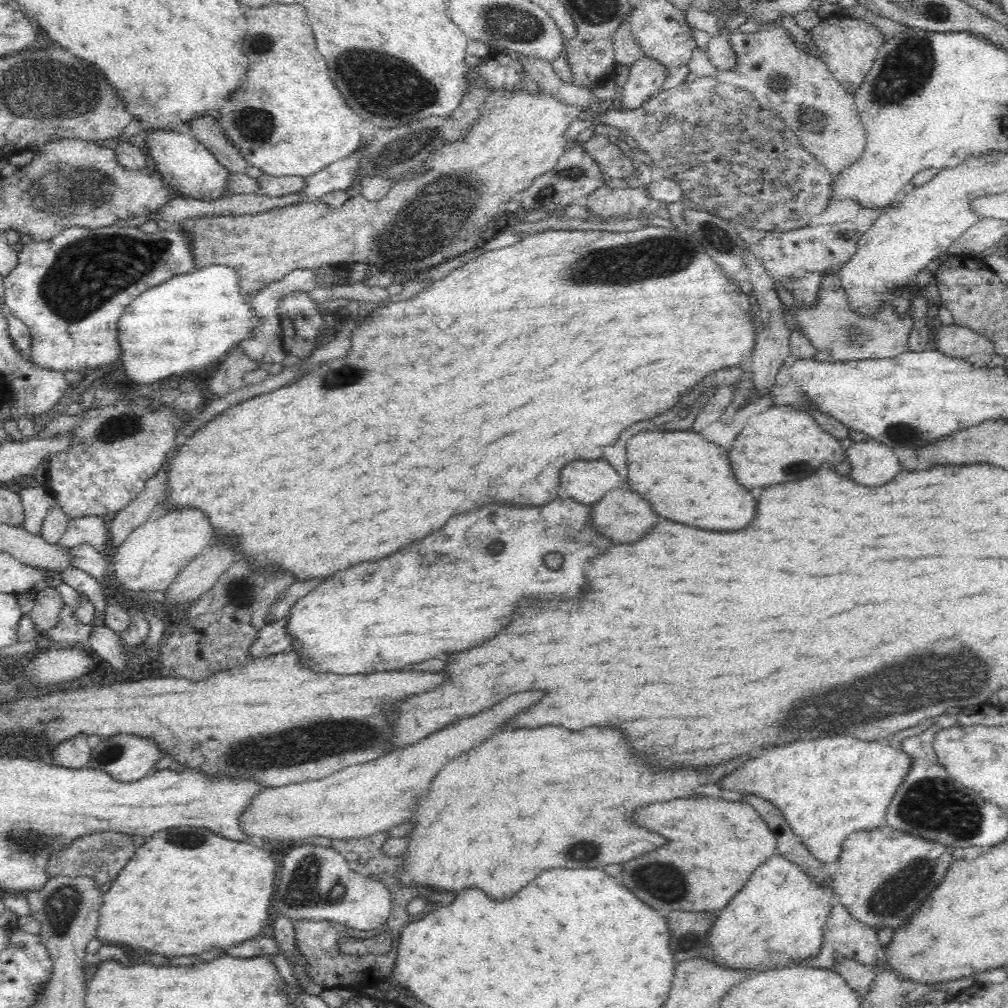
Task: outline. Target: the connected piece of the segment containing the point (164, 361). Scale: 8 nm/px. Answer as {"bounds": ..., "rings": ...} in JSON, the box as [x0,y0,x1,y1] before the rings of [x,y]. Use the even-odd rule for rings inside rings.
{"bounds":[118,263,260,384],"rings":[[[216,263],[216,265],[206,266],[202,269],[192,270],[189,274],[176,275],[175,278],[169,279],[159,286],[154,286],[152,289],[146,289],[143,294],[140,294],[140,296],[124,310],[124,314],[122,314],[119,319],[118,336],[121,350],[120,358],[122,359],[126,376],[138,384],[152,384],[152,382],[162,380],[173,374],[185,376],[192,372],[192,370],[200,370],[200,368],[204,368],[204,366],[208,366],[208,364],[212,364],[212,362],[219,363],[229,351],[236,348],[243,339],[249,338],[257,326],[260,326],[260,317],[258,317],[256,311],[252,309],[251,297],[241,294],[236,270],[218,263]]]}

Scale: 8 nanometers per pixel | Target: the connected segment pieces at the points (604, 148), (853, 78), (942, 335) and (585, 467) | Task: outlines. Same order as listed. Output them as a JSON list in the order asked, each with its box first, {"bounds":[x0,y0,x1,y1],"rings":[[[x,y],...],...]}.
[{"bounds":[582,134,637,184],"rings":[[[594,134],[582,143],[582,147],[600,164],[602,181],[606,184],[622,183],[623,179],[631,178],[634,166],[637,166],[617,145],[608,141],[608,136]]]},{"bounds":[808,14,886,95],"rings":[[[833,14],[824,22],[820,21],[812,27],[808,34],[816,45],[820,58],[825,62],[834,78],[853,95],[869,74],[878,56],[879,48],[886,41],[882,31],[872,23],[868,23],[862,18],[844,18],[844,16]]]},{"bounds":[931,325,994,358],"rings":[[[942,325],[936,330],[931,342],[935,343],[933,348],[942,351],[947,355],[956,358],[968,358],[976,352],[992,355],[994,353],[994,345],[992,341],[987,340],[982,335],[977,334],[974,330],[963,326]]]},{"bounds":[562,458,620,505],"rings":[[[605,458],[568,462],[562,470],[562,488],[576,502],[594,505],[620,484],[617,470]]]}]

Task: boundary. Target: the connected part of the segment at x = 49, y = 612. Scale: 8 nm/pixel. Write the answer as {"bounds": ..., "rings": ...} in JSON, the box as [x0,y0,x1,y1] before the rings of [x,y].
{"bounds":[28,587,65,634],"rings":[[[46,587],[37,592],[34,608],[28,616],[38,634],[52,630],[58,624],[62,606],[65,606],[62,594],[56,590],[56,587]]]}

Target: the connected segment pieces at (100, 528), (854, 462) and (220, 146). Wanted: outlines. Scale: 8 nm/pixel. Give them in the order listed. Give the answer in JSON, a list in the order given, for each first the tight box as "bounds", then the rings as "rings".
[{"bounds":[60,515,112,560],"rings":[[[92,515],[82,518],[71,519],[60,545],[63,548],[82,547],[88,544],[96,549],[107,560],[110,560],[112,552],[109,548],[111,544],[108,534],[108,524],[105,516]]]},{"bounds":[846,438,903,486],"rings":[[[872,438],[853,441],[846,451],[846,458],[852,467],[850,477],[864,486],[888,484],[903,471],[892,447]]]},{"bounds":[189,116,248,173],"rings":[[[204,116],[194,117],[189,122],[189,130],[216,157],[216,160],[230,173],[245,173],[248,161],[239,150],[227,139],[216,118]]]}]

